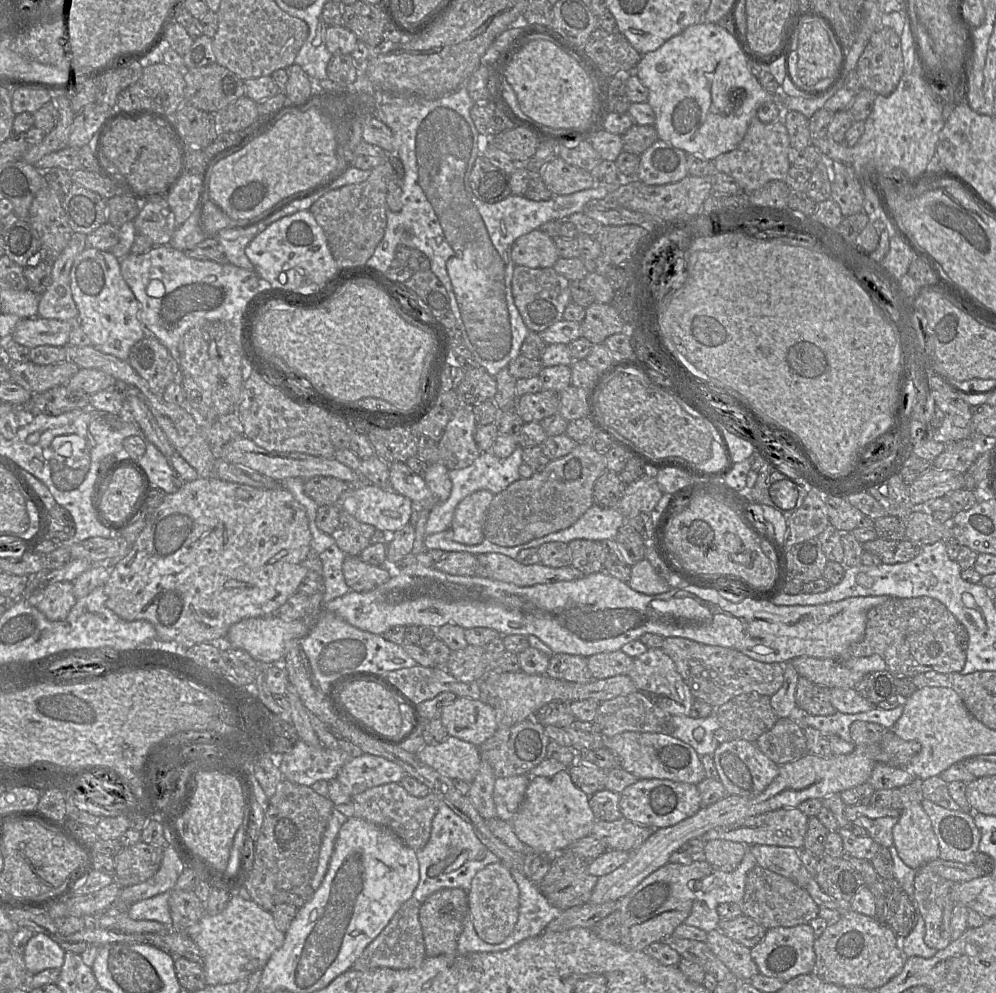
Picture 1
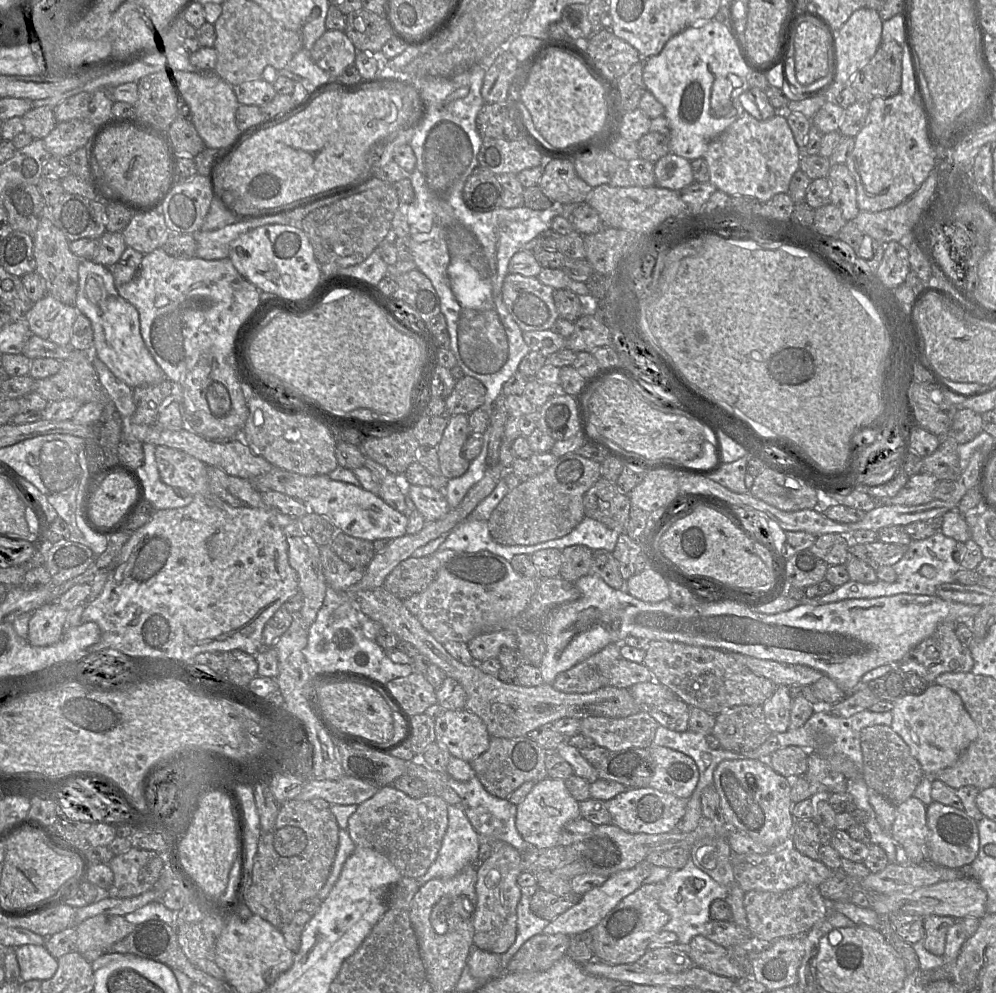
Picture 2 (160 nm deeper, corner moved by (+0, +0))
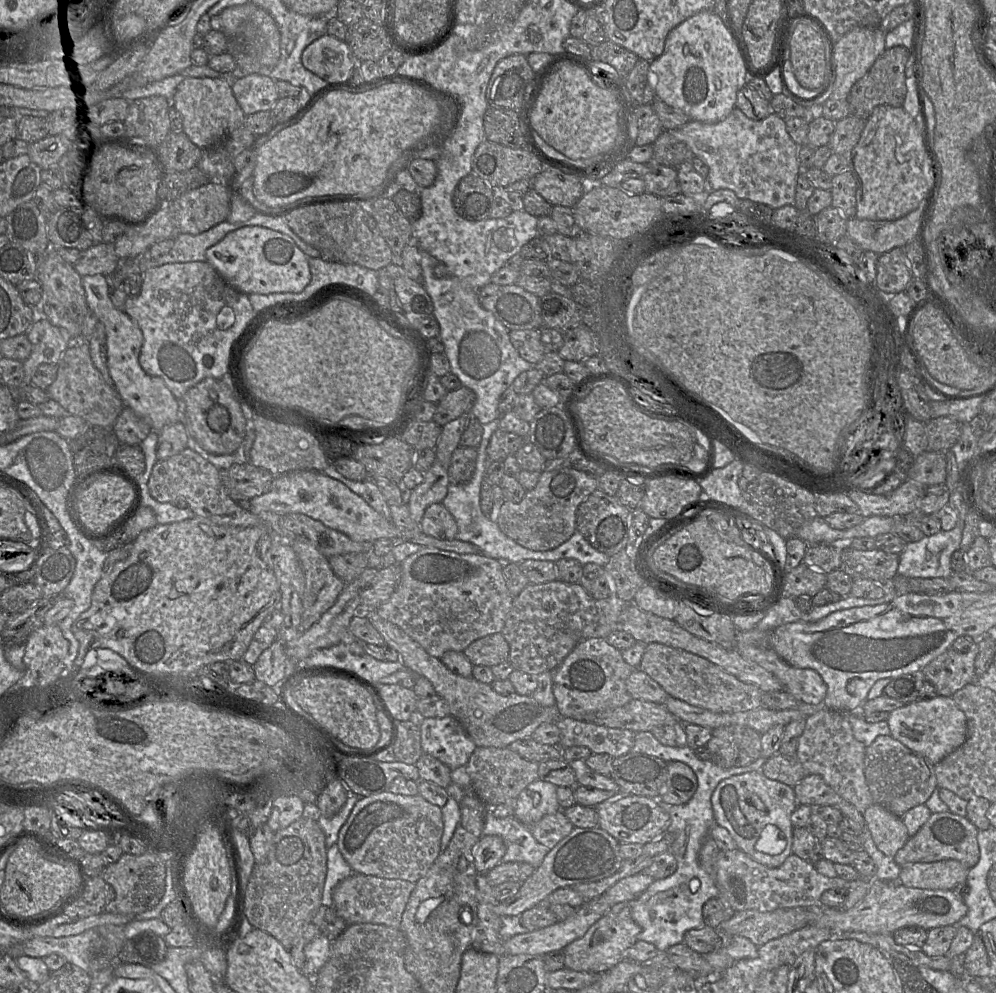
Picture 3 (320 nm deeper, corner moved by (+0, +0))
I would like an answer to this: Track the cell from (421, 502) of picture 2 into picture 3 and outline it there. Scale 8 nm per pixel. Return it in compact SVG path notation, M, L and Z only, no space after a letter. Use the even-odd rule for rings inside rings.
M443 503L430 505L420 522L422 533L438 539L453 540L458 533L457 523Z

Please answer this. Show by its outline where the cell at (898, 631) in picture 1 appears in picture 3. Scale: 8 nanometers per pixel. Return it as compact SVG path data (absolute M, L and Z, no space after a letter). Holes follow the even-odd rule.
M975 641L964 653L949 649L926 665L920 674L925 681L933 684L938 695L952 697L965 685L975 682L977 654L978 645Z

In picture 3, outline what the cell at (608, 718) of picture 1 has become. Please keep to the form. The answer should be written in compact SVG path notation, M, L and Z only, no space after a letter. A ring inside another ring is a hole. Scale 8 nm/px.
M559 718L554 723L560 730L560 749L583 746L592 754L608 754L613 758L630 752L636 735L628 729L609 728L571 718Z

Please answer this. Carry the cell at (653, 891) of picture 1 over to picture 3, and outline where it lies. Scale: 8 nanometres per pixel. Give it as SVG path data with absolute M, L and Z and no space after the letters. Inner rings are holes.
M620 902L598 919L580 938L564 949L564 968L575 971L602 973L626 959L629 948L638 941L640 926L631 916L630 902Z

